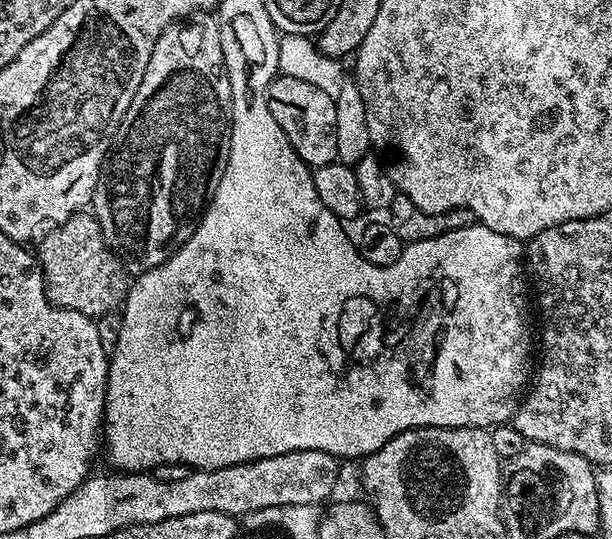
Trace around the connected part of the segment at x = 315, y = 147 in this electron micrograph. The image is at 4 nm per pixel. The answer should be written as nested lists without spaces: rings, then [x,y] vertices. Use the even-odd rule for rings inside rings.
[[[281,74],[268,85],[267,93],[270,114],[274,114],[274,122],[282,126],[286,138],[290,138],[294,150],[306,161],[308,167],[315,170],[327,164],[337,163],[338,117],[334,114],[336,98],[300,78]]]

